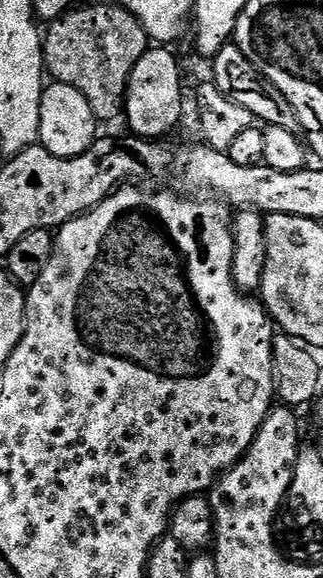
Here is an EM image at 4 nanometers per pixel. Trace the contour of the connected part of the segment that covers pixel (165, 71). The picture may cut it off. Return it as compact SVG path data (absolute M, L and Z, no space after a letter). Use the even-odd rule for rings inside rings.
M150 48L132 68L130 83L126 89L124 118L130 121L135 135L147 140L162 137L182 118L182 70L178 58L170 48Z

